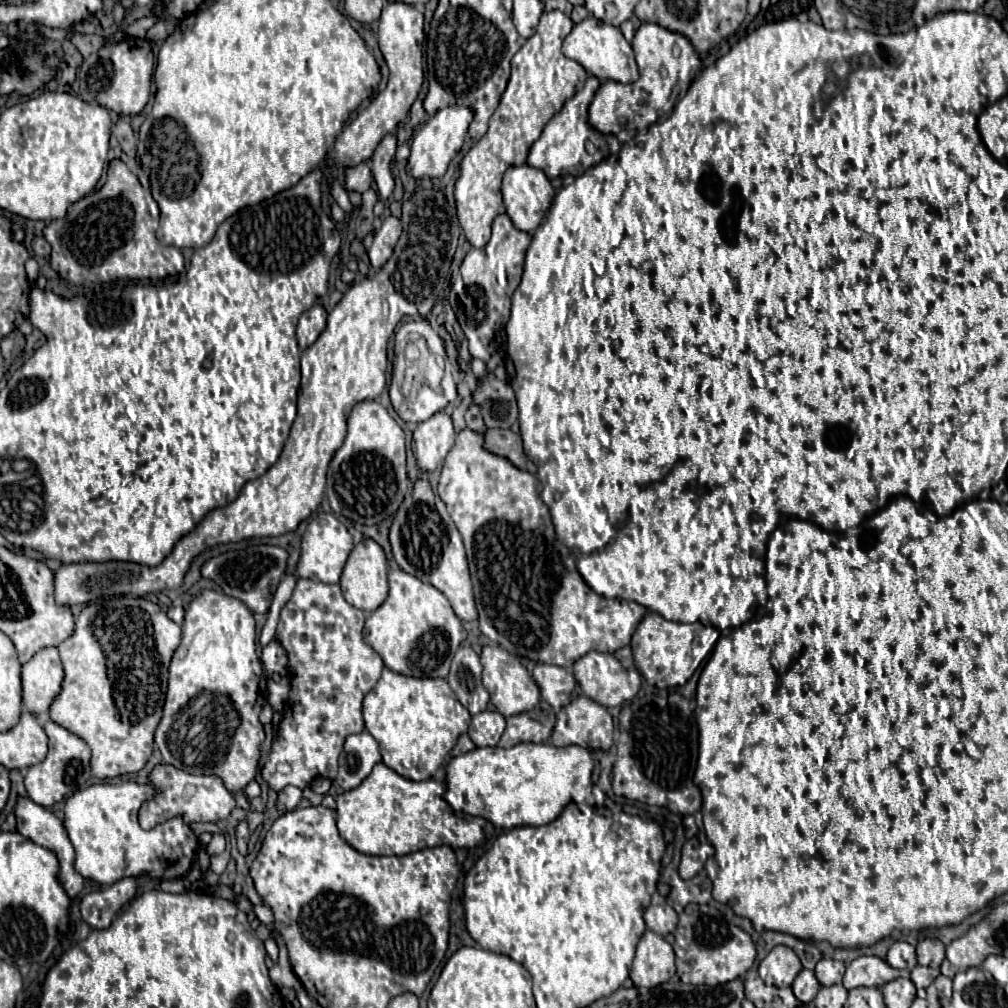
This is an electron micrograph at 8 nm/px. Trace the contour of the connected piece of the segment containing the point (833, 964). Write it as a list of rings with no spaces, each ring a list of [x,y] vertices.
[[[822,958],[816,964],[814,974],[816,974],[816,978],[818,978],[818,982],[822,986],[832,986],[832,984],[840,984],[842,982],[844,970],[846,970],[844,962],[838,962],[834,958]]]

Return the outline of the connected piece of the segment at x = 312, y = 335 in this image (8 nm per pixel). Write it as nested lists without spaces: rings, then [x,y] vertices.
[[[314,304],[310,310],[306,310],[300,320],[298,320],[298,328],[296,328],[296,338],[298,338],[298,346],[300,350],[308,348],[318,336],[320,332],[326,328],[326,310],[320,304]]]

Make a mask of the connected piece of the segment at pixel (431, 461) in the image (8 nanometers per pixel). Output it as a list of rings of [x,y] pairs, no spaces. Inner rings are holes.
[[[438,412],[430,420],[418,424],[412,438],[412,452],[418,466],[424,472],[436,470],[444,462],[446,454],[452,450],[454,438],[456,432],[452,420],[444,412]]]

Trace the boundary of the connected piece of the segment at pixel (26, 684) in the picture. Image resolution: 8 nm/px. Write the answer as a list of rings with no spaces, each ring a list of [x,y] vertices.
[[[42,648],[22,666],[22,700],[24,708],[36,718],[48,712],[50,704],[62,690],[64,668],[56,648]]]

